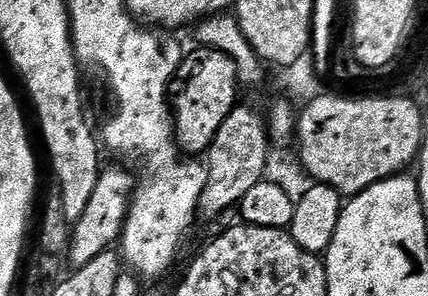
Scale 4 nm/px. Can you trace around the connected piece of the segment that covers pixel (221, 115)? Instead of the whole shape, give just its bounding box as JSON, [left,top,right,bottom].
[170,48,238,155]

